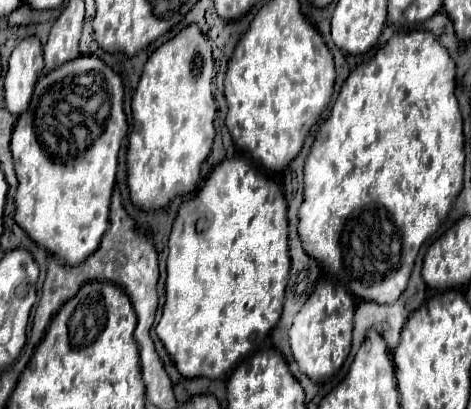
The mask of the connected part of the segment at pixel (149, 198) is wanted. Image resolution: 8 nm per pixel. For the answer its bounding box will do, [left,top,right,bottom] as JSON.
[127,24,217,210]

